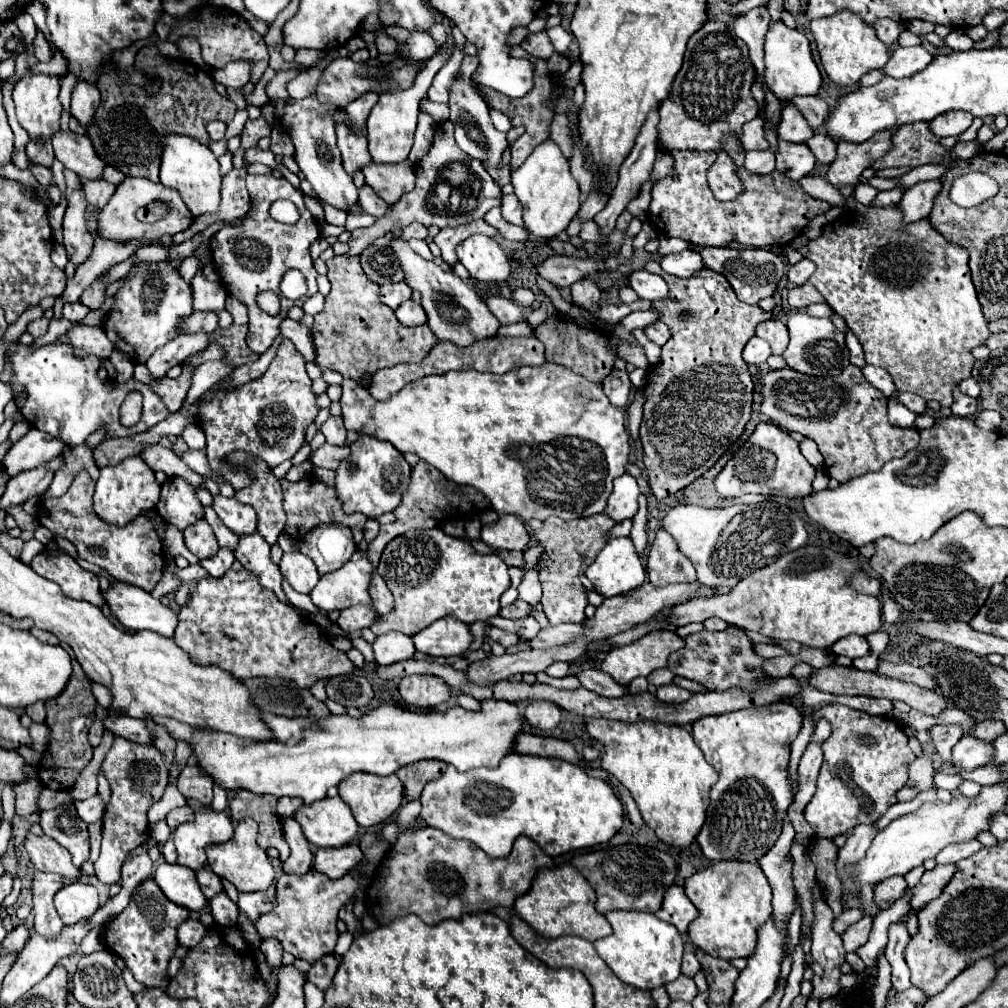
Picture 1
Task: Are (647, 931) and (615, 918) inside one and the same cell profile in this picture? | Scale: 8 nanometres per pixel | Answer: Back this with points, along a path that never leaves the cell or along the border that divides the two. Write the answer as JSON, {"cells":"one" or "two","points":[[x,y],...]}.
{"cells":"one","points":[[629,929]]}

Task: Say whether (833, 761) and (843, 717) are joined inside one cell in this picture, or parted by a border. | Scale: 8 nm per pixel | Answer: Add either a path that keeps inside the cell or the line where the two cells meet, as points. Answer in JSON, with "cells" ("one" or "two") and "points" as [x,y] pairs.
{"cells":"one","points":[[839,739]]}

